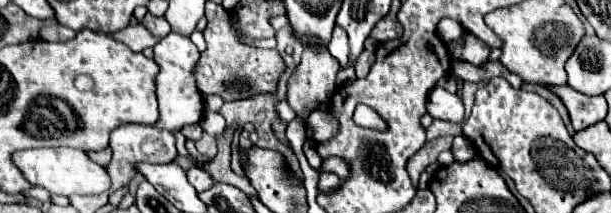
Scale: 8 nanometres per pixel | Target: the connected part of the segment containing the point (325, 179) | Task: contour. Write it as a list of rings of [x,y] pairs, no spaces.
[[[322,172],[320,182],[318,182],[318,190],[332,190],[338,186],[338,176],[334,172]]]

